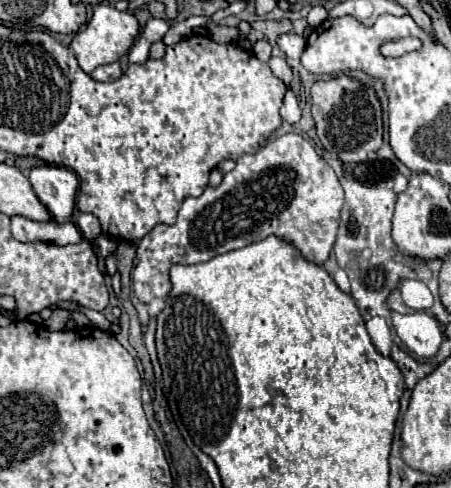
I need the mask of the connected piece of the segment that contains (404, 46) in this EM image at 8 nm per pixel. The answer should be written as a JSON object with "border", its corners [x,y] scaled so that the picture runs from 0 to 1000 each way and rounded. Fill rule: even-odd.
{"border":[[[896,78],[896,82],[878,82],[878,86],[851,86],[843,94],[843,107],[847,115],[891,115],[900,107],[914,107],[914,102],[927,102],[936,94],[936,86],[927,78]]]}

